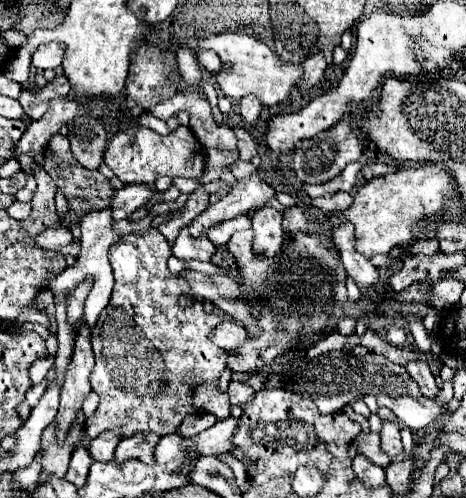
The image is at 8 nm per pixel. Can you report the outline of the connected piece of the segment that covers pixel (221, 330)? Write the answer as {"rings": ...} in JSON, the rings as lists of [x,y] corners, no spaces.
{"rings":[[[228,320],[220,322],[220,324],[212,330],[212,334],[210,334],[210,340],[212,340],[216,346],[224,348],[224,350],[234,350],[234,346],[240,344],[244,338],[246,338],[244,328],[238,326],[238,324],[234,324],[234,322],[228,322]]]}

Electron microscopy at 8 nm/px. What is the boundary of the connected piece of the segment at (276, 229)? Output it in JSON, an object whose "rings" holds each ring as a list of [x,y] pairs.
{"rings":[[[260,208],[252,216],[252,230],[254,230],[254,254],[264,254],[266,258],[280,256],[284,244],[282,232],[282,214],[274,208]]]}

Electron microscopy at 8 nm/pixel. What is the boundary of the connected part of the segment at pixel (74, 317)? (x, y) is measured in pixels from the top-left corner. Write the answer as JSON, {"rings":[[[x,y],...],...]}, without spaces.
{"rings":[[[86,280],[84,284],[80,284],[80,286],[68,296],[68,322],[80,322],[80,320],[82,320],[84,300],[86,300],[86,296],[88,296],[88,288],[90,288],[90,282]]]}

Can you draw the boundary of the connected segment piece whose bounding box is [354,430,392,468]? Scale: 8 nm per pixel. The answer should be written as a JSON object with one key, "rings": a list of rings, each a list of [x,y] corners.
{"rings":[[[362,430],[356,438],[356,448],[358,448],[358,454],[366,454],[370,462],[378,464],[378,466],[388,466],[392,462],[392,458],[388,458],[382,450],[380,450],[380,436],[378,432],[372,432],[372,430]]]}

